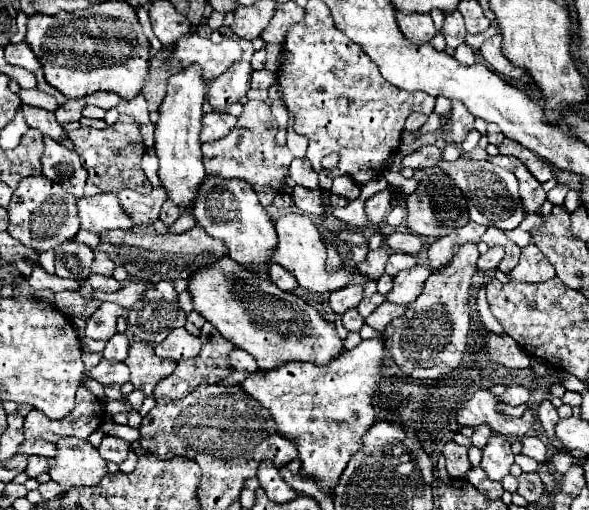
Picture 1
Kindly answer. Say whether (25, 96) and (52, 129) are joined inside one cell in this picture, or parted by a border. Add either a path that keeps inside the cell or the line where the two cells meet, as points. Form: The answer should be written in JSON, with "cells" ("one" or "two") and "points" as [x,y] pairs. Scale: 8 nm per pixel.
{"cells":"two","points":[[23,105],[31,105],[32,107],[39,107],[54,112]]}

